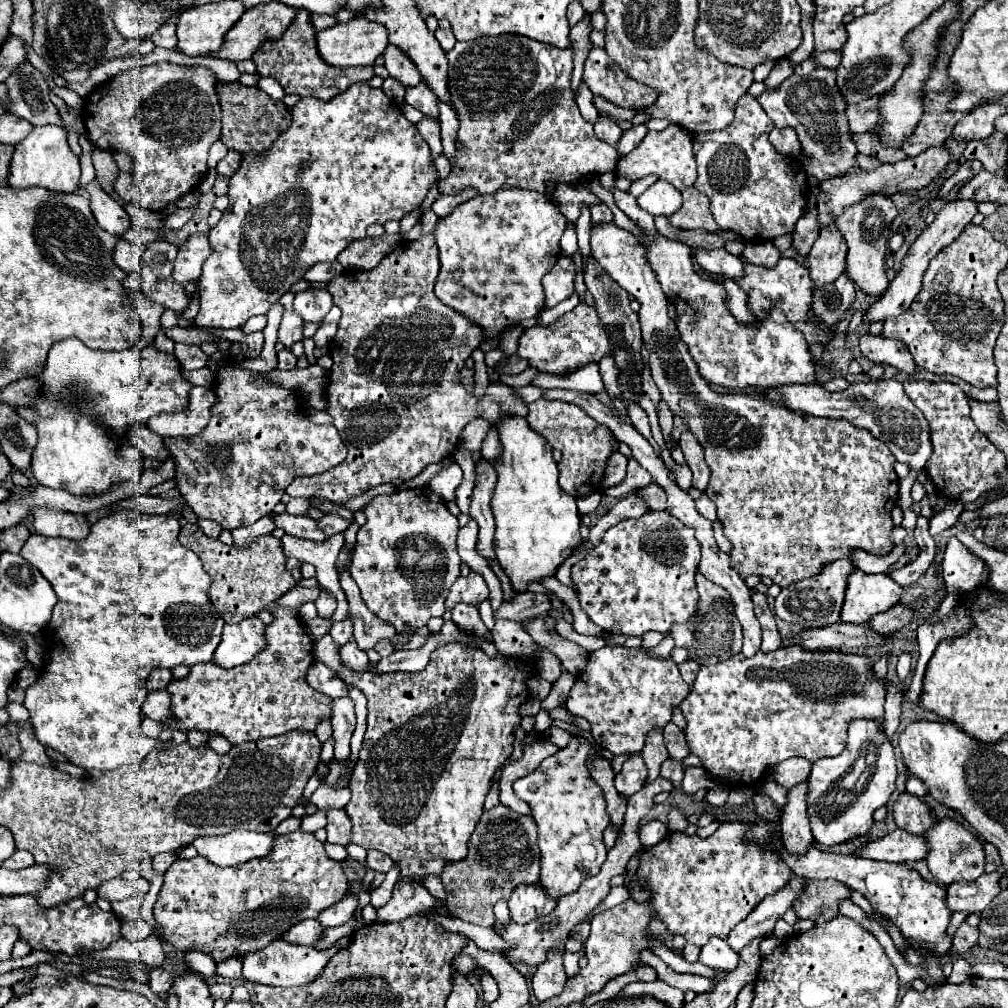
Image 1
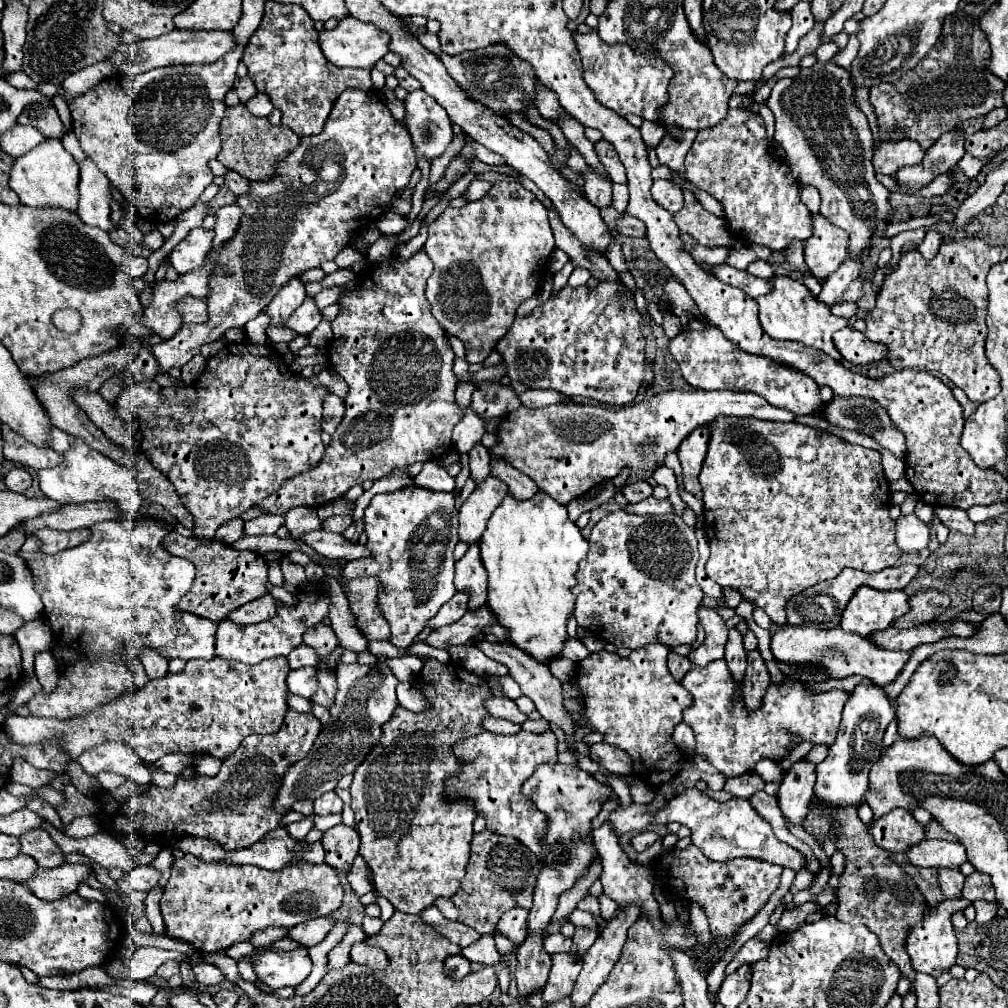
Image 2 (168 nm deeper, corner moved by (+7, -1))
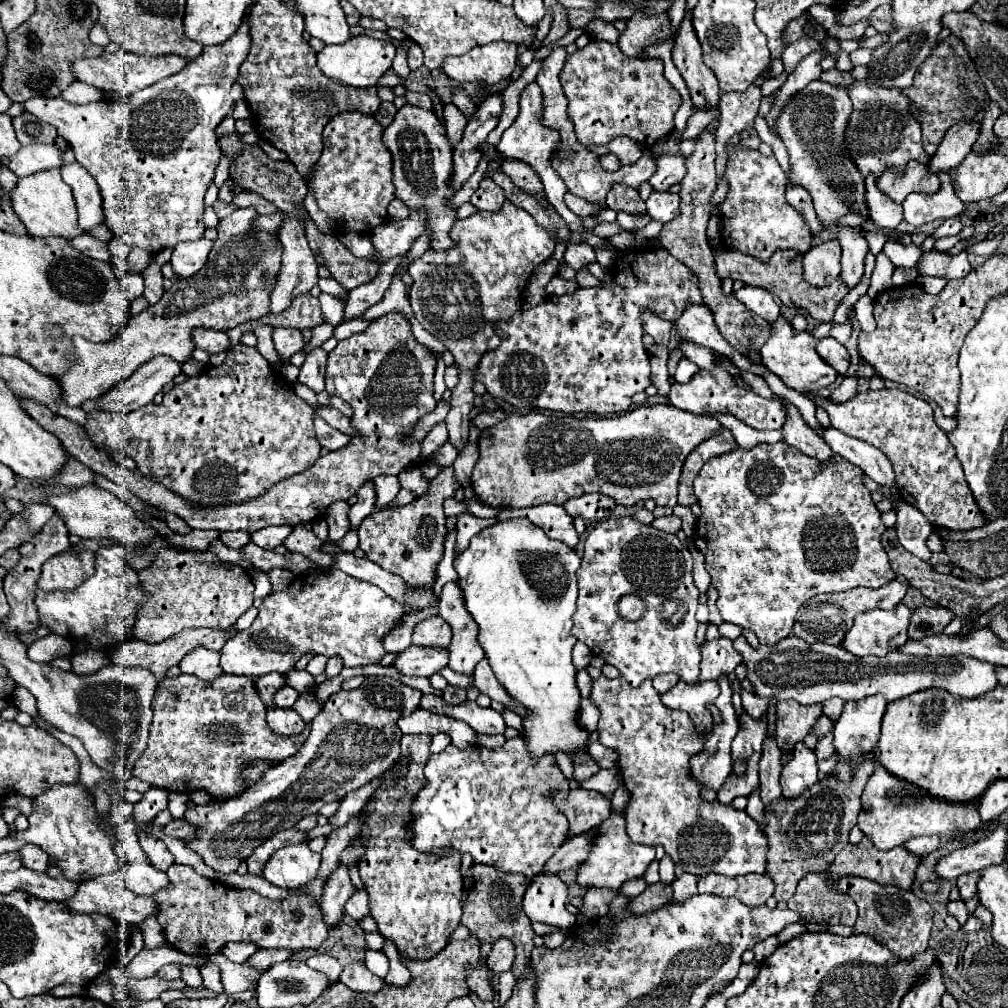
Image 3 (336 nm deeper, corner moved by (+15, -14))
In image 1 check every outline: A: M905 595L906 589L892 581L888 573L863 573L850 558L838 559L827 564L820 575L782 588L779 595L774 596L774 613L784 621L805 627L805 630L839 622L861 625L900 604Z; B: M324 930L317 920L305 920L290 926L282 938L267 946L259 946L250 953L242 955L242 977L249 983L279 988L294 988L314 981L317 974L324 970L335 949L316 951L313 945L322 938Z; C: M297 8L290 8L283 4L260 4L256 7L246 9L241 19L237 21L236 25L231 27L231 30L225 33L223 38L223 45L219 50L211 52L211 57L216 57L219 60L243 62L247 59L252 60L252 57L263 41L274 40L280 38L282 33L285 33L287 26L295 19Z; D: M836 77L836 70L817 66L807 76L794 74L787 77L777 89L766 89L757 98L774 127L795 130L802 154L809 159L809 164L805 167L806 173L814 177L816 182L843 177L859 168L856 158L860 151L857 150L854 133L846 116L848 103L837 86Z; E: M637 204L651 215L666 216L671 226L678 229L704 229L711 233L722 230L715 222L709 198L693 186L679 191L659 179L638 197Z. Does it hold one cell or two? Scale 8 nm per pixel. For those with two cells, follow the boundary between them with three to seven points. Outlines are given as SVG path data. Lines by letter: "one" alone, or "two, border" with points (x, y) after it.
A: two, border (857, 569), (847, 578), (845, 595), (839, 614), (840, 621)
B: two, border (282, 937), (284, 940), (294, 944), (311, 946)
C: one
D: one
E: two, border (682, 191), (682, 204), (669, 217)

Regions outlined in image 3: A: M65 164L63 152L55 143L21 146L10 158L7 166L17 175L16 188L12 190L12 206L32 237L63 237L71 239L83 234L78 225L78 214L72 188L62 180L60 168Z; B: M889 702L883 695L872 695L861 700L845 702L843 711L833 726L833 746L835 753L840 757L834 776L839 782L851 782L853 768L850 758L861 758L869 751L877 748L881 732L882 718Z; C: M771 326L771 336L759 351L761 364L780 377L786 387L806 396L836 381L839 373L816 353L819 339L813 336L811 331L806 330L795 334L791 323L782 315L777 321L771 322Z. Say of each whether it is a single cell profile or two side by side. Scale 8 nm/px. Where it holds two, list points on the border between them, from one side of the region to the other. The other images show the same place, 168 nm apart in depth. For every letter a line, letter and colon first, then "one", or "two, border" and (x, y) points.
A: two, border (59, 168), (40, 170), (19, 178)
B: one
C: one

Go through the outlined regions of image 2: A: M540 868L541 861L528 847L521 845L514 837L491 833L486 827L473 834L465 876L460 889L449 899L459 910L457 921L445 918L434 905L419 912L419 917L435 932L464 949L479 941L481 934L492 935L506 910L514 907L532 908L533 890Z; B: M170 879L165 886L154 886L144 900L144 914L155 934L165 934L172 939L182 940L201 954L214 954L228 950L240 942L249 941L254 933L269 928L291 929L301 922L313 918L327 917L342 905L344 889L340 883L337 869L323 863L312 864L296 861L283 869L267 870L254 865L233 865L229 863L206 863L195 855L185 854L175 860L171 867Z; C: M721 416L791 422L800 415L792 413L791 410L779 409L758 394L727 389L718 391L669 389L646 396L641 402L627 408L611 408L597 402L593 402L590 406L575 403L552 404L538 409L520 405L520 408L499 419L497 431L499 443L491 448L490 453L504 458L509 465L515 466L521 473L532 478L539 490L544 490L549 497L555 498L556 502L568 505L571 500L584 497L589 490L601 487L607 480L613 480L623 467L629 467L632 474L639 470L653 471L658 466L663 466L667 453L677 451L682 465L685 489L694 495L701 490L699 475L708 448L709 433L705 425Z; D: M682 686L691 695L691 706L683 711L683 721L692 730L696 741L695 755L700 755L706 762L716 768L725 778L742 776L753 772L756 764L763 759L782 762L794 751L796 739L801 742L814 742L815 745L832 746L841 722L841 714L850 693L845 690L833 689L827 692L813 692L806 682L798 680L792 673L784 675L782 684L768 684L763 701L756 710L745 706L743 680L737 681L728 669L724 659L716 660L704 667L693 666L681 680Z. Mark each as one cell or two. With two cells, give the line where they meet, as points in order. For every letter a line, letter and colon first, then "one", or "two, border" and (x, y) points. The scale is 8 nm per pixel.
A: two, border (457, 921), (459, 920), (469, 925), (480, 935)
B: two, border (163, 887), (159, 907), (163, 917), (165, 933)
C: two, border (704, 425), (696, 427), (679, 444), (677, 451)
D: one

